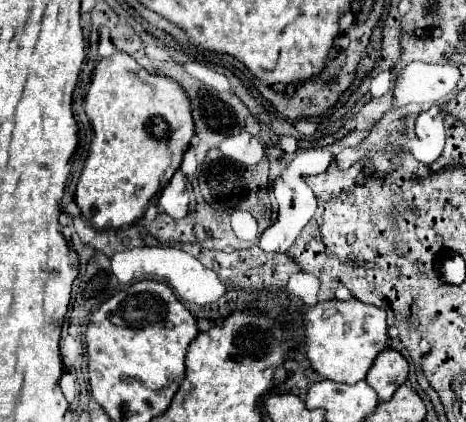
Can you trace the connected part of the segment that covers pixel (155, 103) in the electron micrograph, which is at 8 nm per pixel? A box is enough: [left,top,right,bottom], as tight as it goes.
[76,50,194,228]

